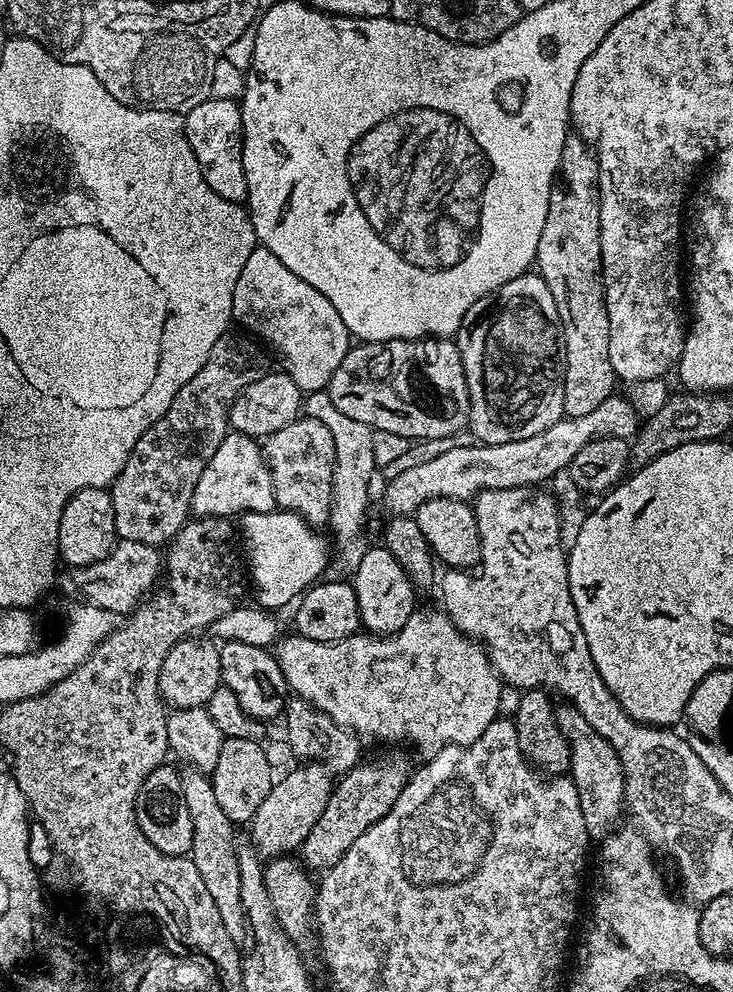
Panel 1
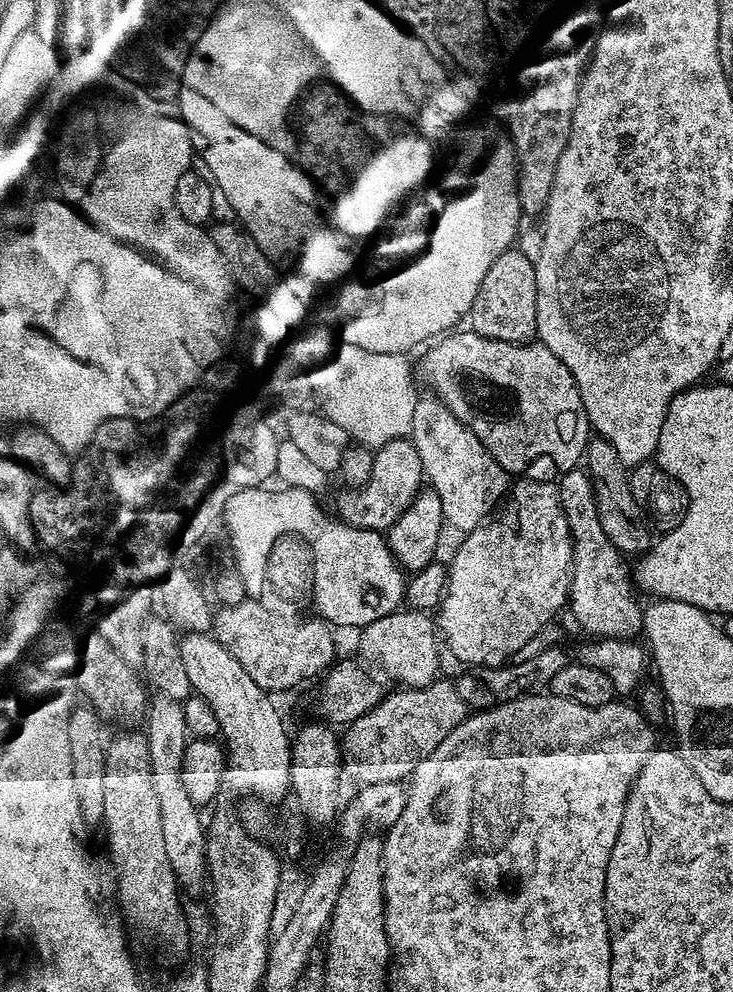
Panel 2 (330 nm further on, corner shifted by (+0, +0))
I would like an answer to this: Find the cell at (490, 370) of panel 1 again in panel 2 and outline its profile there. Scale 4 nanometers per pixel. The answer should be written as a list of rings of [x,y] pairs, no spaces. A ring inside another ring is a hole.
[[[513,246],[494,258],[494,266],[490,266],[486,278],[482,278],[482,286],[472,303],[471,331],[502,342],[527,344],[536,336],[537,302],[536,265],[520,252],[519,247]]]

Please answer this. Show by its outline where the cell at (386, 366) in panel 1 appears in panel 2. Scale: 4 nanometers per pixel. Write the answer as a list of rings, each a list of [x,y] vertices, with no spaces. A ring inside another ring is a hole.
[[[456,330],[451,334],[445,334],[439,337],[438,342],[433,343],[431,347],[427,349],[429,352],[421,358],[420,368],[418,364],[419,379],[421,381],[424,379],[426,383],[432,384],[431,391],[439,396],[440,400],[447,405],[449,410],[455,414],[456,418],[461,420],[463,424],[478,437],[482,442],[482,446],[486,446],[489,454],[496,459],[498,466],[505,468],[509,474],[527,473],[524,471],[526,471],[535,460],[540,460],[543,456],[548,460],[552,460],[553,466],[560,468],[559,471],[561,473],[569,472],[572,468],[577,467],[577,465],[583,461],[584,452],[588,448],[590,425],[586,410],[582,406],[582,394],[578,394],[578,386],[574,382],[570,370],[566,370],[566,366],[562,366],[562,362],[558,362],[558,358],[554,358],[554,354],[550,354],[550,350],[546,350],[546,346],[542,343],[529,342],[527,344],[515,344],[514,342],[502,342],[494,338],[486,338],[482,334],[471,330],[465,330],[465,332],[460,331],[461,330]]]

